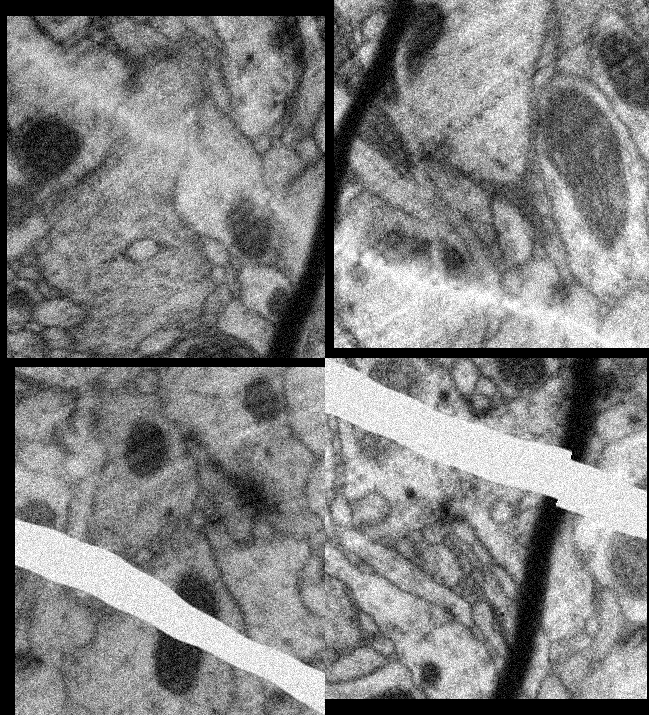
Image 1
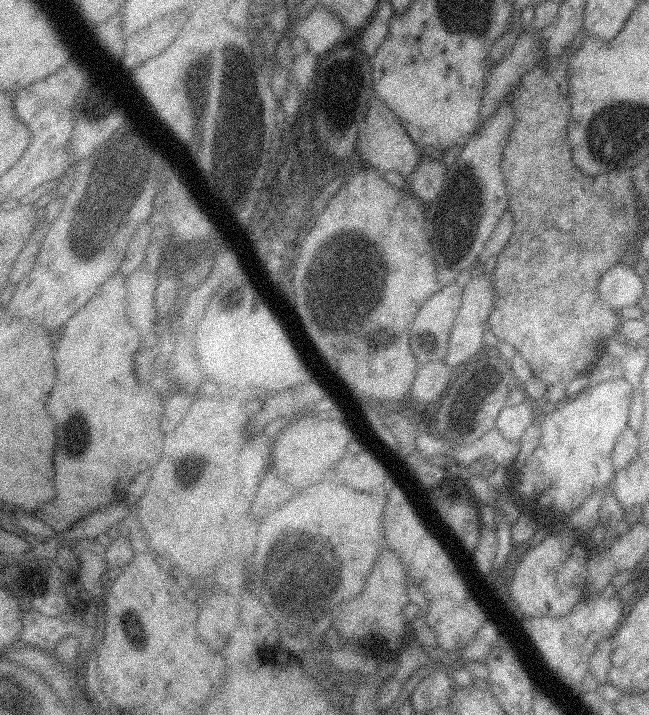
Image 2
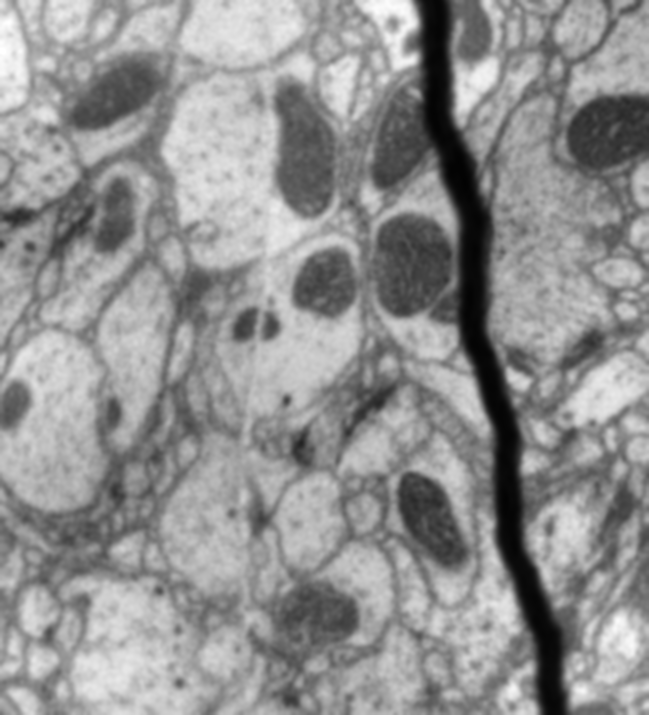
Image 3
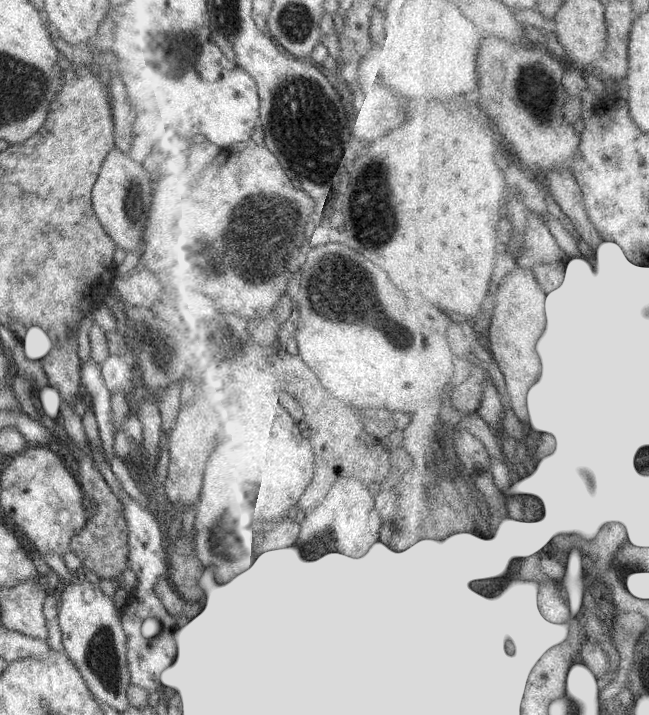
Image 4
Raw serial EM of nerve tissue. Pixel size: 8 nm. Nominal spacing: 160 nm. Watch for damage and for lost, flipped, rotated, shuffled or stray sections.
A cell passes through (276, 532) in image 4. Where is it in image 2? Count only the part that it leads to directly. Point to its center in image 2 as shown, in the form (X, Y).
(366, 470)

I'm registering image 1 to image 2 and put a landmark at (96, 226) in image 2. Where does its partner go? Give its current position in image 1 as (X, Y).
(591, 219)

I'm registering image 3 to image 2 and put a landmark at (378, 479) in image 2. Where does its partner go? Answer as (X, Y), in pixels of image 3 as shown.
(365, 516)

